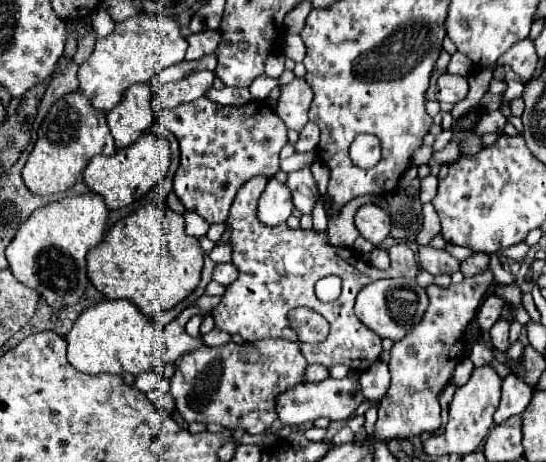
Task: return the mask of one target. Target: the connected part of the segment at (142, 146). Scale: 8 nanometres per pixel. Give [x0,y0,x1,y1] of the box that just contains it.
[83,126,178,210]

